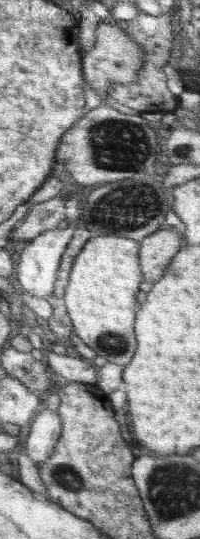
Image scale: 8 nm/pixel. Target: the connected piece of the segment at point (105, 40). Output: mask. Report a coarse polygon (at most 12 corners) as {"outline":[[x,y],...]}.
{"outline":[[96,20],[84,79],[104,103],[112,83],[130,84],[144,51],[115,23]]}

